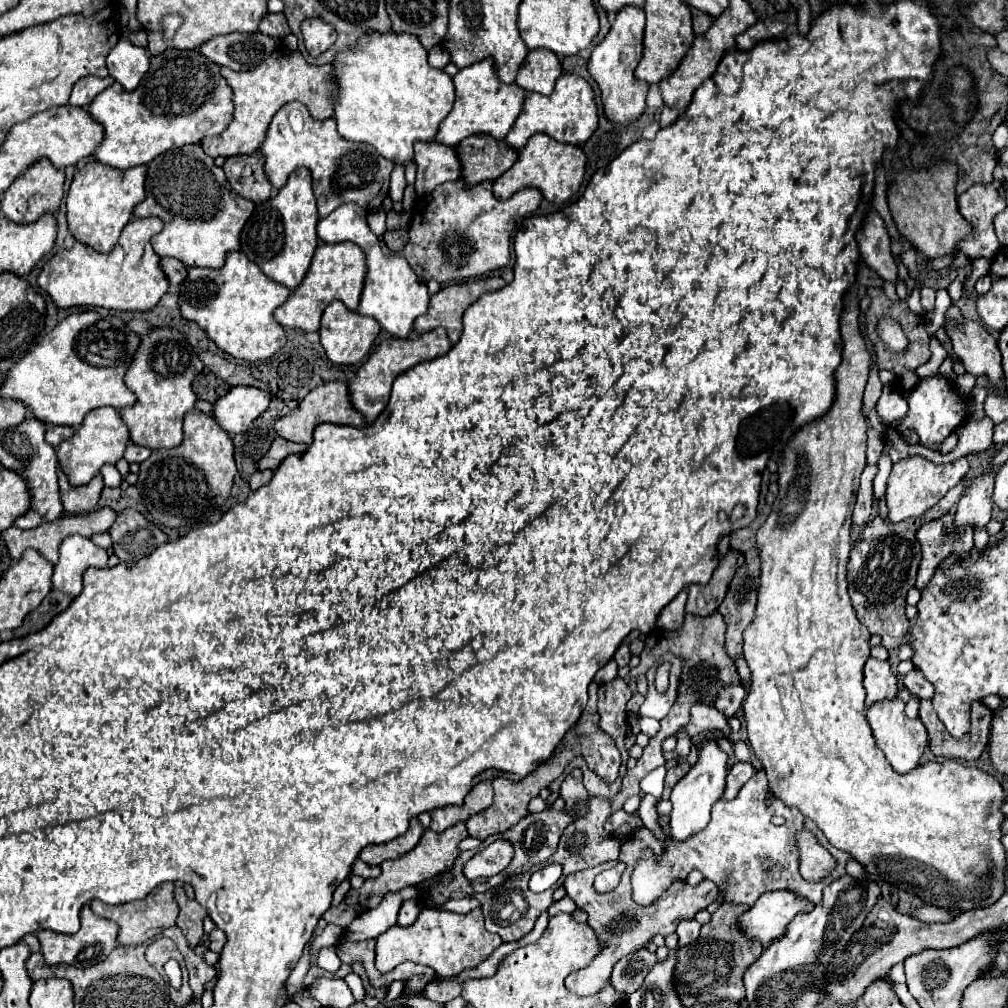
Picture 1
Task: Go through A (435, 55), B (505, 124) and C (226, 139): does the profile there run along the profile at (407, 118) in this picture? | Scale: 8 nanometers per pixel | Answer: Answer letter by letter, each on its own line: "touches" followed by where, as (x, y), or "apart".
A: touches (430, 64)
B: touches (450, 110)
C: touches (335, 90)

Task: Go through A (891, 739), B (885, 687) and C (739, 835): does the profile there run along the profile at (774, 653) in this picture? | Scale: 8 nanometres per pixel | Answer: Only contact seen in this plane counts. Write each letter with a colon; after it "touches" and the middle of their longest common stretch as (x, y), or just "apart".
A: touches (882, 750)
B: touches (862, 682)
C: touches (798, 811)

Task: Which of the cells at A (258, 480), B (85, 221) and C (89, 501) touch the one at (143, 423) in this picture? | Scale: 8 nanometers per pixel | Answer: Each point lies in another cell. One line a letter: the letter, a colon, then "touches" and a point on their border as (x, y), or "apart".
A: apart
B: apart
C: apart

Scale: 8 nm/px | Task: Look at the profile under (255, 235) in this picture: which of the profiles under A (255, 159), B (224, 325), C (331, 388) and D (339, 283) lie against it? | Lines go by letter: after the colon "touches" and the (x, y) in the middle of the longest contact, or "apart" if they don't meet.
A: touches (266, 200)
B: touches (262, 271)
C: apart
D: touches (308, 268)

